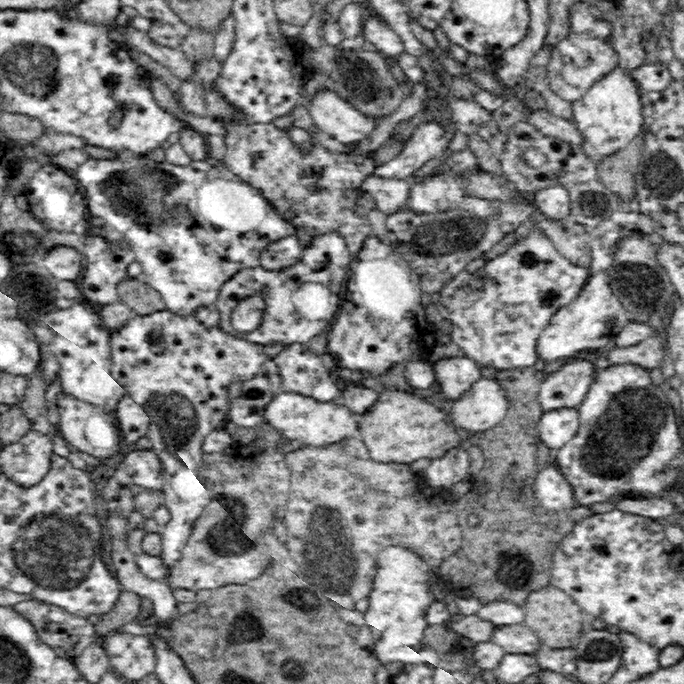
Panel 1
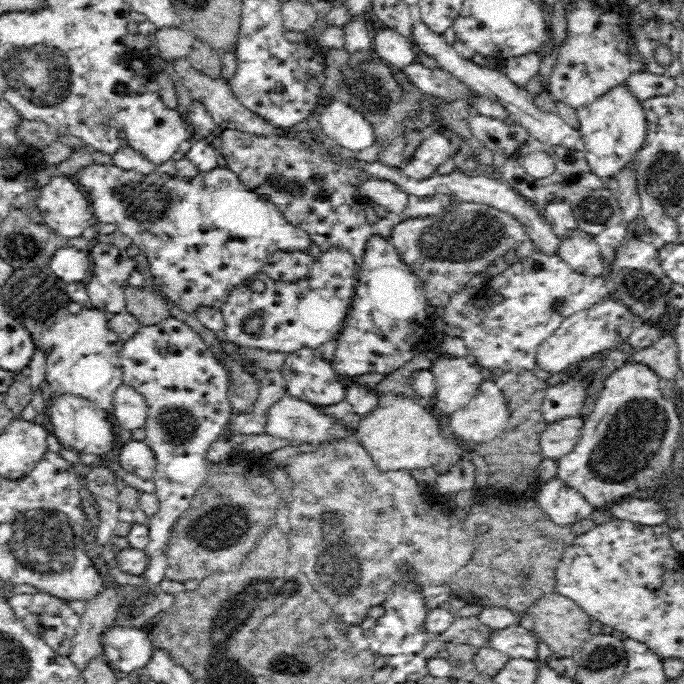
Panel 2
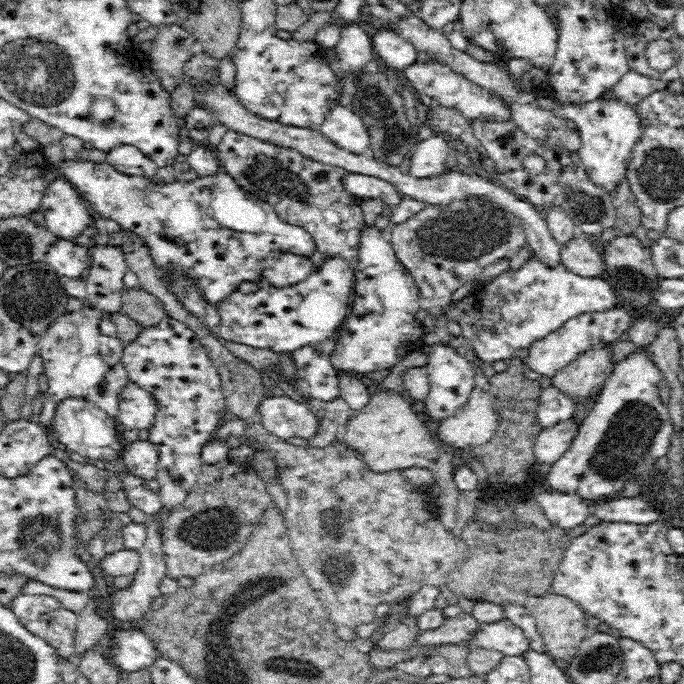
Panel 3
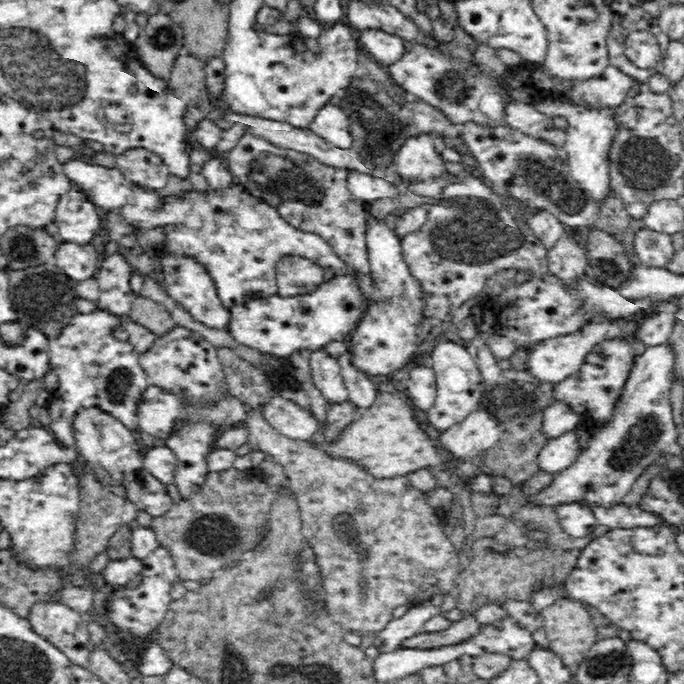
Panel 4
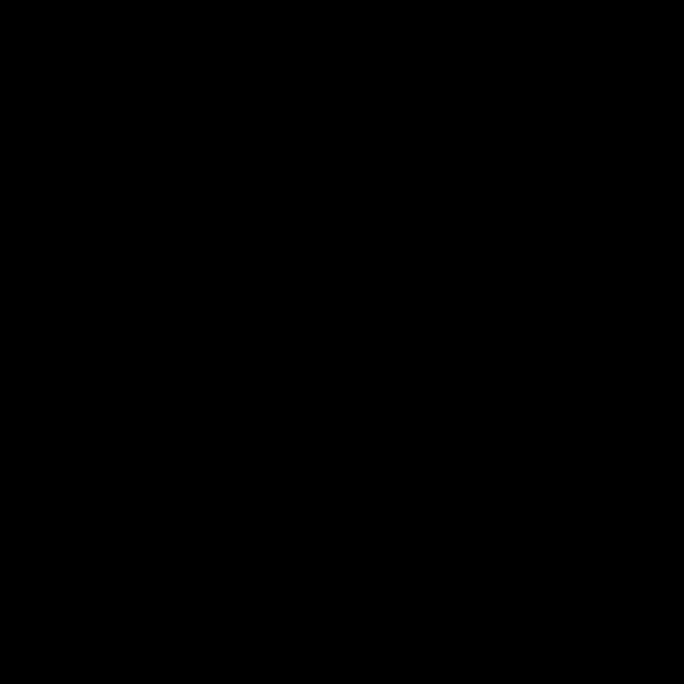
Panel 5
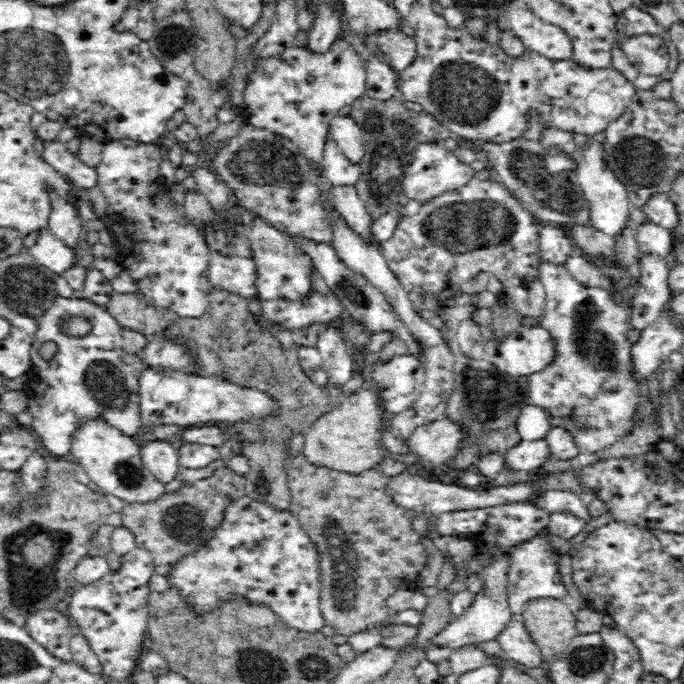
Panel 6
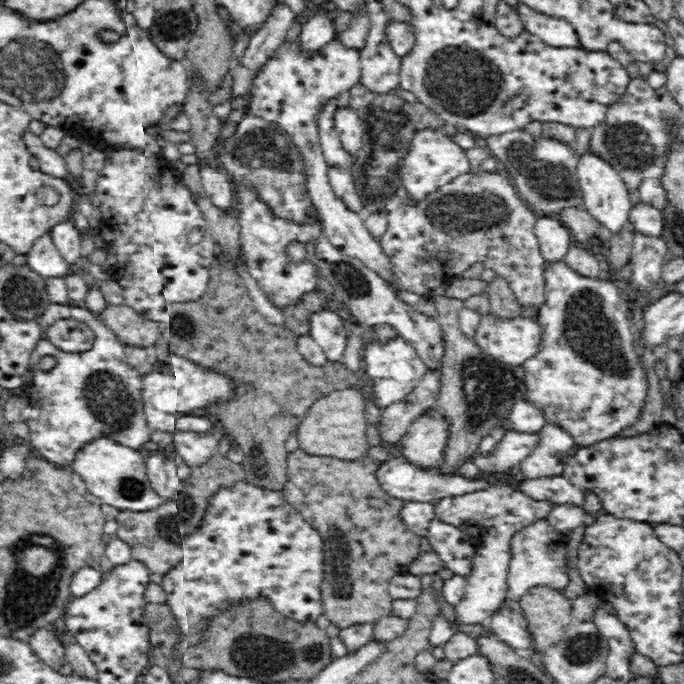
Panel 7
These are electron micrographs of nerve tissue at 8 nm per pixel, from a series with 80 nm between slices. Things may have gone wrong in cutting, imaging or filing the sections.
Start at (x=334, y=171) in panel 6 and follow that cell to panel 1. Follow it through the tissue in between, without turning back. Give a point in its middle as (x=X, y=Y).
(x=392, y=195)

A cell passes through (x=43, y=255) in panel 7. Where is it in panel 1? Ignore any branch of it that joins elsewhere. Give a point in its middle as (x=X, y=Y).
(x=67, y=264)

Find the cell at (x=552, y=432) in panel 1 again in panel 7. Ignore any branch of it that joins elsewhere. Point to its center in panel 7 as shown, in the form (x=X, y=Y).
(x=515, y=447)

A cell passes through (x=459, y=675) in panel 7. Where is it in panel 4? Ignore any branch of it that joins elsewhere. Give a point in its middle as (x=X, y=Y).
(x=518, y=682)

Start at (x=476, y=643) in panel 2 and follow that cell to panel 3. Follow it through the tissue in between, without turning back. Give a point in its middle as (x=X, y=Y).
(x=461, y=630)

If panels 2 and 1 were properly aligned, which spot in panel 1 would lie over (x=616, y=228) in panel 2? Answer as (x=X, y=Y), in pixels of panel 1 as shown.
(x=607, y=220)

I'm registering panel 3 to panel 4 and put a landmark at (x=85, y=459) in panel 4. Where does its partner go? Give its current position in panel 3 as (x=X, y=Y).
(x=72, y=454)

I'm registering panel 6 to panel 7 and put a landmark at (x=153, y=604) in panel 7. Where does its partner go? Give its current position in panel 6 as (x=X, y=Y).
(x=152, y=593)

